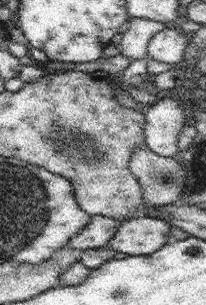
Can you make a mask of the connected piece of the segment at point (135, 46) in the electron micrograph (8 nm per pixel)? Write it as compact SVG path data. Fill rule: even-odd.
M131 17L117 48L122 56L128 57L130 62L143 60L143 58L147 59L151 37L165 28L163 22Z

